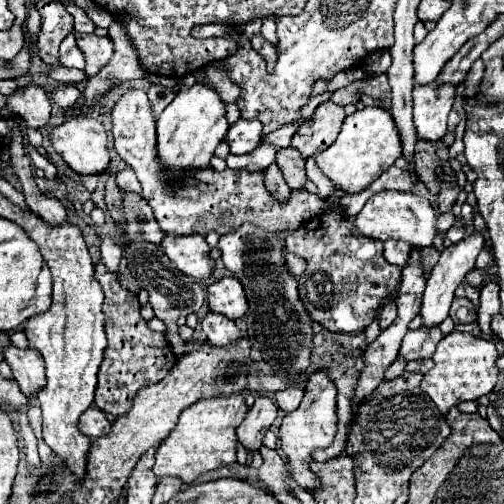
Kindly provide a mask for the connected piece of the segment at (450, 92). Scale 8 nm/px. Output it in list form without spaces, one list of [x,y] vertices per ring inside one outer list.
[[[431,82],[413,88],[413,120],[421,140],[435,144],[447,134],[447,116],[453,108],[455,96],[457,88],[447,84],[437,86]]]

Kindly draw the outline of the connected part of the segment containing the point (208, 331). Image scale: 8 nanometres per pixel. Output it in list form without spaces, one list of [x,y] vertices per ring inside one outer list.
[[[209,312],[203,322],[203,332],[207,336],[207,342],[213,344],[213,346],[227,346],[227,344],[235,344],[243,334],[241,330],[237,328],[237,324],[221,314],[215,314],[215,312]]]

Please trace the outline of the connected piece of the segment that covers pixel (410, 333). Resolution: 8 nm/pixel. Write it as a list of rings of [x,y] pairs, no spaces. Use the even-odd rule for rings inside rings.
[[[439,328],[433,330],[407,330],[407,334],[403,336],[401,348],[399,348],[399,356],[405,362],[411,360],[421,360],[421,358],[431,358],[435,352],[437,342],[443,338]]]

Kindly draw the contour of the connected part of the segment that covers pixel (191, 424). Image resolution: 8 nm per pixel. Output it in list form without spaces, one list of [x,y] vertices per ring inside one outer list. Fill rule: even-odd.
[[[241,394],[231,396],[219,396],[209,400],[199,400],[187,410],[181,412],[177,426],[171,430],[171,434],[161,442],[157,454],[155,454],[155,466],[153,472],[163,476],[177,476],[185,484],[191,484],[197,476],[229,466],[237,462],[237,444],[235,430],[241,424],[243,416],[247,412],[247,404]]]

